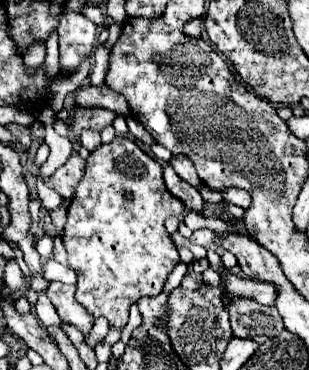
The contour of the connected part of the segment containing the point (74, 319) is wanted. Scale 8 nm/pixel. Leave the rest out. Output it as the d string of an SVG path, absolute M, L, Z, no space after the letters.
M52 281L48 285L48 297L56 307L60 319L68 325L74 325L82 335L88 335L94 325L94 317L88 315L88 311L74 299L74 293L76 285L64 285L60 281Z

